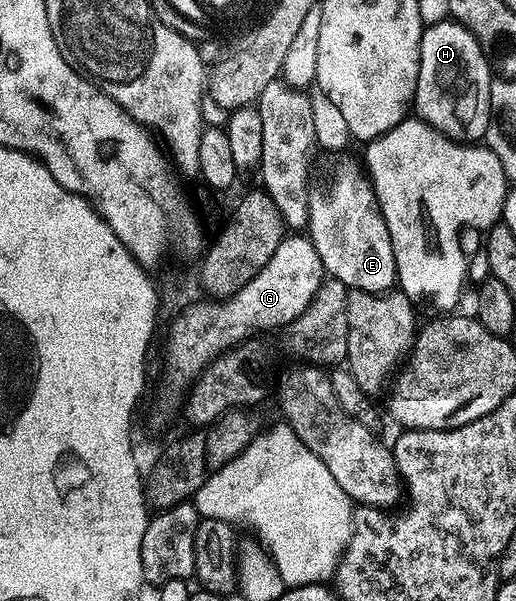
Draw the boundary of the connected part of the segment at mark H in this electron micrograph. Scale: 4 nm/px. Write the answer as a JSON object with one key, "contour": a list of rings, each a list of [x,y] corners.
{"contour":[[[444,21],[422,30],[419,73],[412,101],[419,118],[458,143],[473,145],[484,140],[491,117],[491,85],[495,75],[479,41],[462,23]]]}

